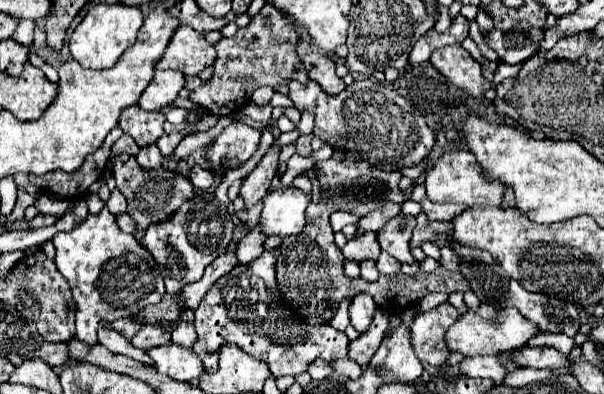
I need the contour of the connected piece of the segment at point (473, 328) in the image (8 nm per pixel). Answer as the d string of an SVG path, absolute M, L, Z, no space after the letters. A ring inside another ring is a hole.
M481 303L477 309L467 309L465 315L459 315L457 321L445 331L445 343L449 351L457 351L463 355L497 355L501 351L519 349L529 337L535 335L535 325L529 323L515 307L507 307L497 313L491 305ZM489 319L499 319L499 327L489 325Z

